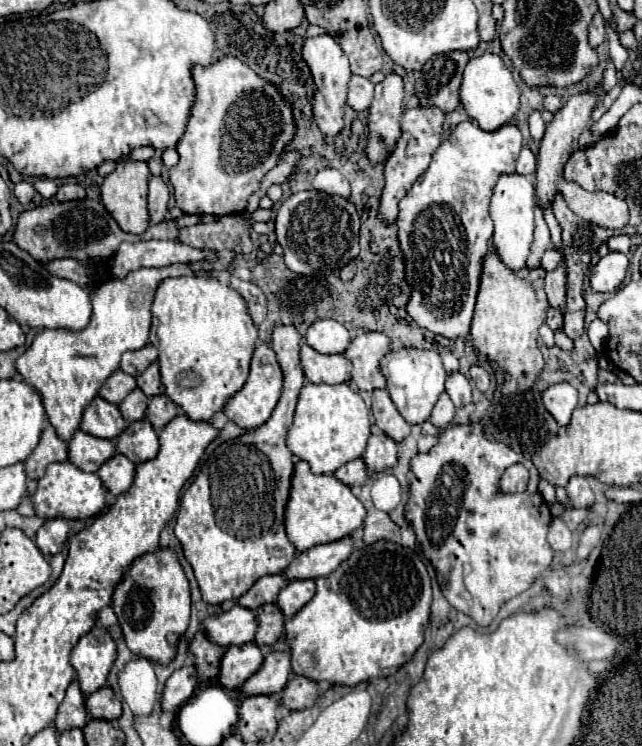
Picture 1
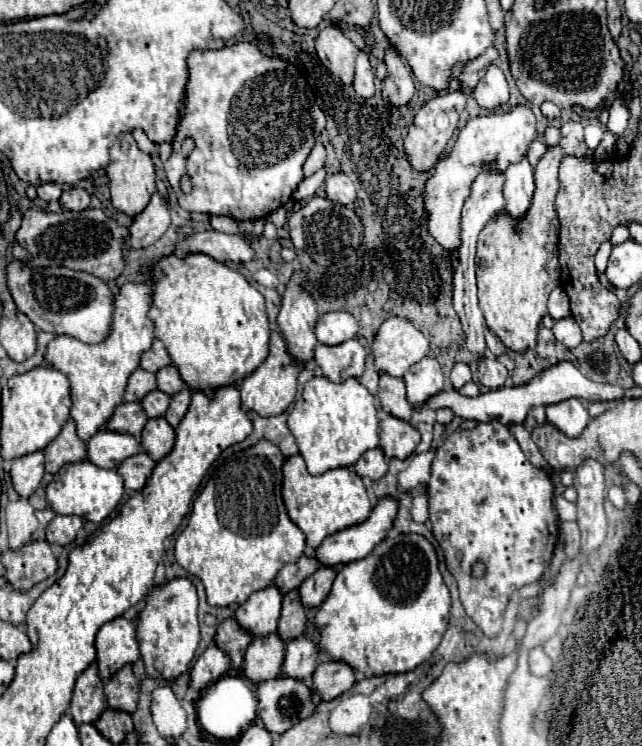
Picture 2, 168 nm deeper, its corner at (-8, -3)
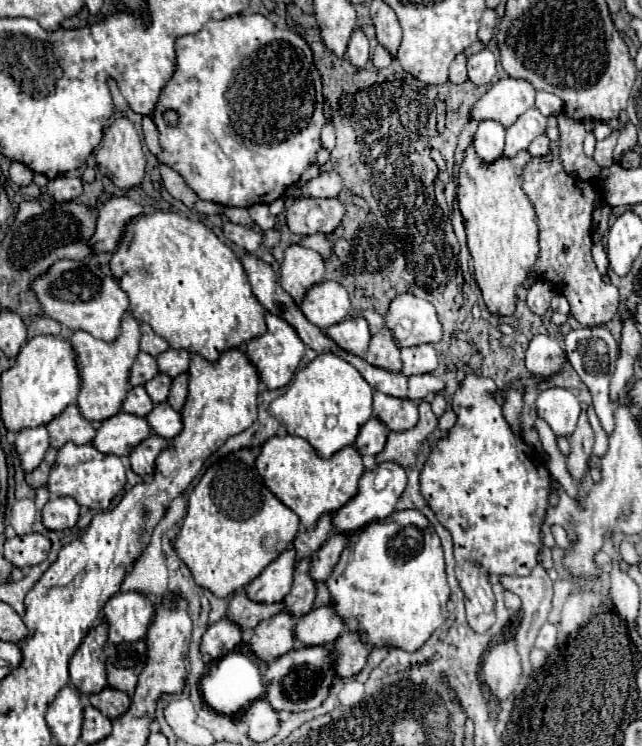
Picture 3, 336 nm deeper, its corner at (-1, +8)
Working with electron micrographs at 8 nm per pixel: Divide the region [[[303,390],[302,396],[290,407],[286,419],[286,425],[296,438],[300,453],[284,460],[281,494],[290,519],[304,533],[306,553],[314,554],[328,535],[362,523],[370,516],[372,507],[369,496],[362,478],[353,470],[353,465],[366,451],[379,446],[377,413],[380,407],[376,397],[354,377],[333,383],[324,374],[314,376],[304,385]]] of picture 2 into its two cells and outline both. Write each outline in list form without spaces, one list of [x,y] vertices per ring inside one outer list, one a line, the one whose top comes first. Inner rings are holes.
[[[323,375],[312,377],[304,385],[302,396],[293,402],[290,413],[287,415],[286,425],[296,438],[299,454],[306,462],[310,475],[321,475],[338,467],[351,467],[366,452],[379,446],[379,419],[377,416],[380,407],[376,397],[372,395],[358,378],[350,377],[340,383],[333,383]]]
[[[300,454],[284,460],[281,494],[290,519],[304,533],[305,550],[310,554],[328,535],[366,521],[372,511],[366,487],[353,468],[338,467],[321,475],[310,475]]]

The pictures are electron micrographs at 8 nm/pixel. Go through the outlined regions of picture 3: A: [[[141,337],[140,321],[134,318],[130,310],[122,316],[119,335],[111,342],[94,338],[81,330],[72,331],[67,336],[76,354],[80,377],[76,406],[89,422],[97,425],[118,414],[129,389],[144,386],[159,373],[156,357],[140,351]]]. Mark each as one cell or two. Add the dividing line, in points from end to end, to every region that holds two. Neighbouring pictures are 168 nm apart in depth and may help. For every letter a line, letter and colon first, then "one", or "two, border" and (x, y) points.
A: two, border (139, 350), (128, 372), (127, 380), (131, 387)

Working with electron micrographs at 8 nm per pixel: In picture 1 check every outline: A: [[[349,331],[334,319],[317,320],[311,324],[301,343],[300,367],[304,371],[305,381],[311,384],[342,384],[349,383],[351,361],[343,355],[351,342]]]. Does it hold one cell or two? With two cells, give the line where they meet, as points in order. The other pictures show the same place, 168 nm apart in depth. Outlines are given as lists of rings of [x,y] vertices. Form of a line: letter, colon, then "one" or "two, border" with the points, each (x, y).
A: two, border (303, 341), (325, 354), (342, 353)

